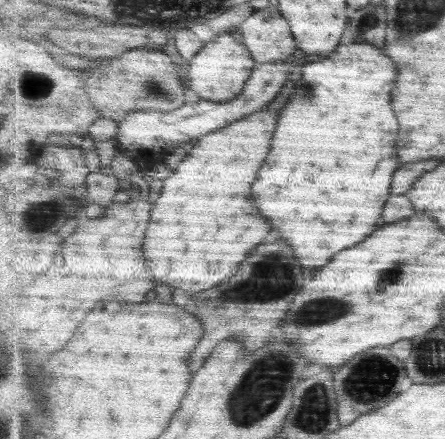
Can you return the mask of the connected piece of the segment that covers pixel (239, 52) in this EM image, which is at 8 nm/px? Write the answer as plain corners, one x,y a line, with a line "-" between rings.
225,33
221,39
211,42
211,45
207,45
204,51
195,56
195,61
188,70
187,85
201,99
219,103
233,101
248,87
247,83
253,78
257,67
259,65
256,58
243,40
237,40
231,33

